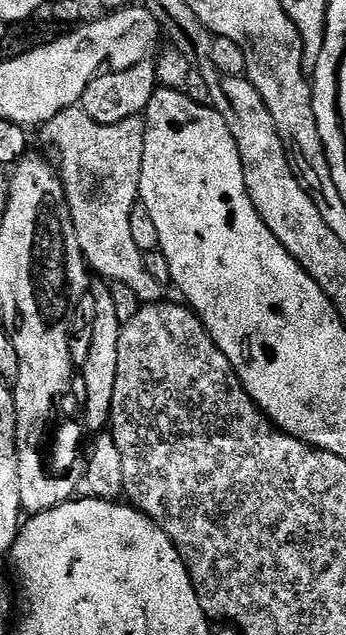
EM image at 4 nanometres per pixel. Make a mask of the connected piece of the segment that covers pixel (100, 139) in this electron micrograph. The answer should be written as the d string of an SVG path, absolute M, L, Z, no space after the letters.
M79 105L71 106L66 108L62 112L58 112L58 116L54 116L54 120L44 123L43 126L39 127L38 134L40 138L49 146L50 149L56 153L54 157L55 165L58 167L60 172L60 179L64 185L64 191L66 192L66 200L68 201L68 207L70 208L70 216L74 220L74 236L78 236L78 244L80 245L80 251L84 254L84 261L88 263L89 267L93 271L96 270L101 274L102 277L108 278L109 283L121 282L126 284L127 287L131 288L138 300L142 304L149 302L158 302L165 297L165 287L158 281L154 280L153 276L150 276L146 270L146 265L143 264L143 256L145 251L138 248L138 244L134 244L134 236L130 233L130 212L138 205L138 199L140 197L140 177L142 176L142 152L146 148L146 128L144 127L145 119L137 116L135 118L127 118L122 120L118 124L98 124L98 120L90 120L90 116L86 116L86 112L80 109Z

